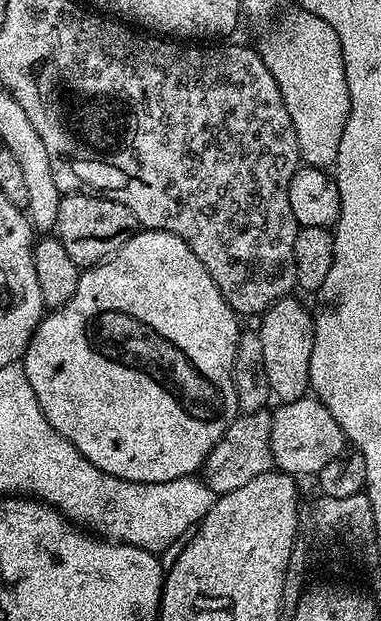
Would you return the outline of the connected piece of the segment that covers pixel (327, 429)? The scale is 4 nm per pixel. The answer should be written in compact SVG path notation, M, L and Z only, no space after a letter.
M306 395L300 400L283 402L276 408L272 413L271 451L273 464L279 472L295 477L315 476L326 463L345 452L346 438L341 425L319 398Z

